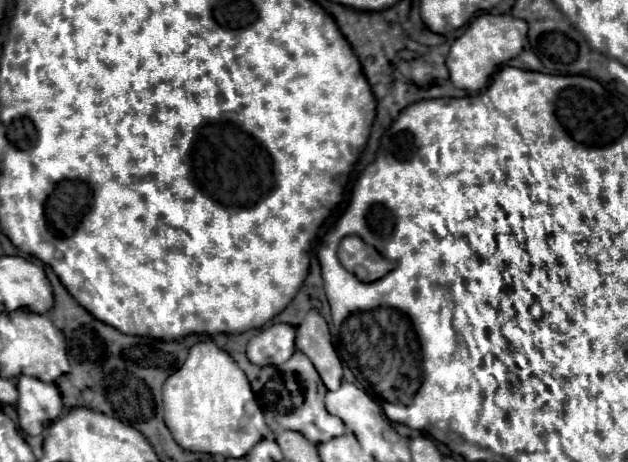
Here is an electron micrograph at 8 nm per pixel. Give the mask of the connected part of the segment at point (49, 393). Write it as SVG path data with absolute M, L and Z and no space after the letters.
M20 377L18 379L18 391L20 399L16 403L20 427L26 431L26 427L32 427L34 423L50 425L56 417L59 417L63 403L54 383L42 383L40 379L32 377Z

